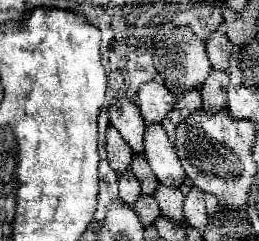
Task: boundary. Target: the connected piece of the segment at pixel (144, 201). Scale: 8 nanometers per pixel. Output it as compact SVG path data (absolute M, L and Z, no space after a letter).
M141 193L139 199L137 199L137 203L135 203L135 213L139 215L139 219L141 219L143 225L151 225L161 215L161 209L159 209L159 205L157 205L157 201L155 201L153 195Z

